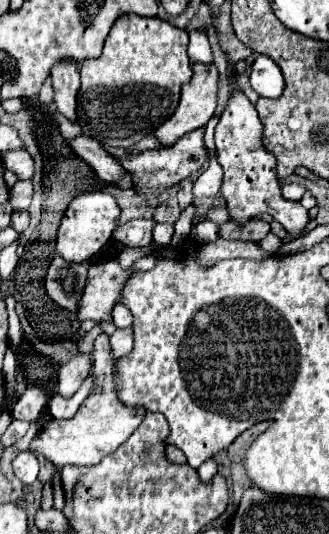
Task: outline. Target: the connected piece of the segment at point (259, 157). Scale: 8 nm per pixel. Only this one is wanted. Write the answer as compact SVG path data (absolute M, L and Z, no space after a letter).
M236 92L216 126L216 160L224 170L220 194L228 202L228 222L244 226L258 214L266 212L272 214L274 220L278 220L292 236L298 236L308 224L308 210L300 202L292 202L282 196L282 184L276 176L276 158L272 158L272 154L264 148L262 136L262 122L256 108L246 96Z

